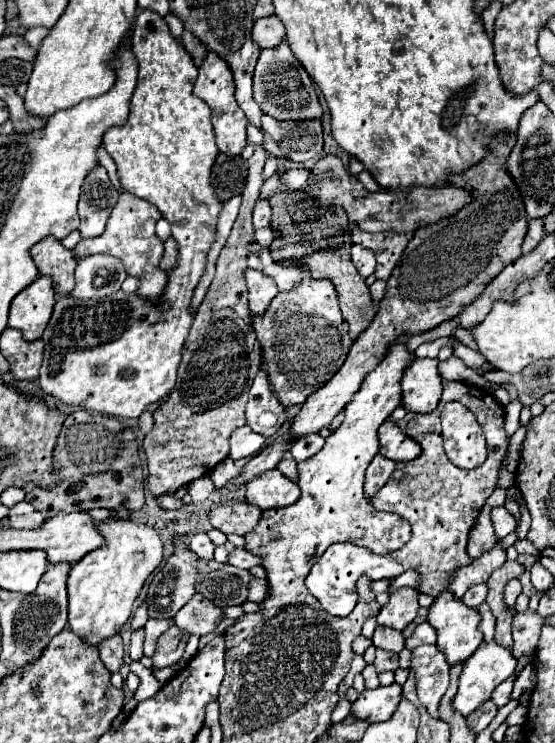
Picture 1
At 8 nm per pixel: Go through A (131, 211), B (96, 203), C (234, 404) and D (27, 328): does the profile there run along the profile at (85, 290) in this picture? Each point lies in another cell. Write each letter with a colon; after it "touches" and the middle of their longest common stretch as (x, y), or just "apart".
A: touches (110, 255)
B: apart
C: apart
D: apart

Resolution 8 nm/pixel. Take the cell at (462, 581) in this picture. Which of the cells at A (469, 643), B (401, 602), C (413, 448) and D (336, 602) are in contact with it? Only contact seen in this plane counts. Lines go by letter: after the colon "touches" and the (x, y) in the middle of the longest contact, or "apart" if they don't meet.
A: touches (452, 593)
B: apart
C: apart
D: touches (457, 570)

